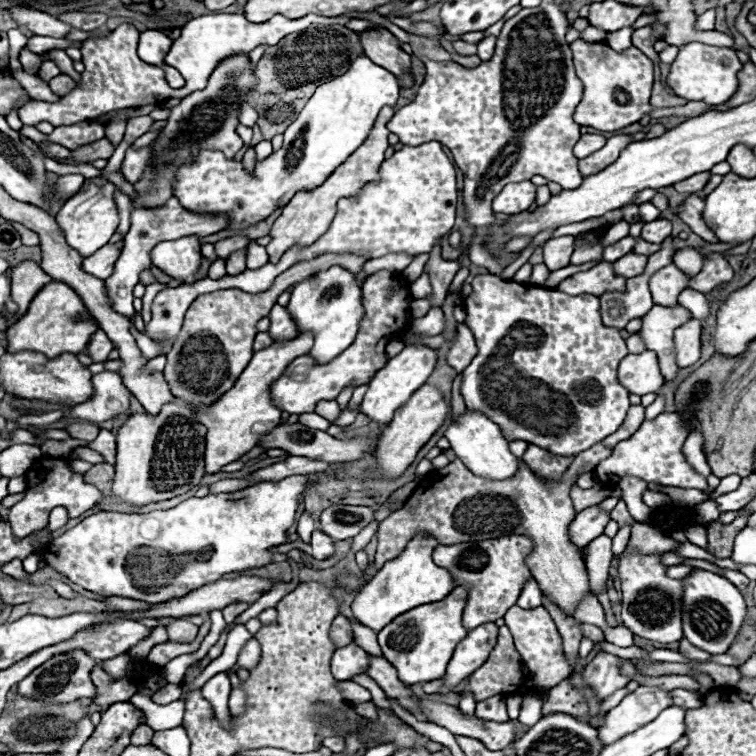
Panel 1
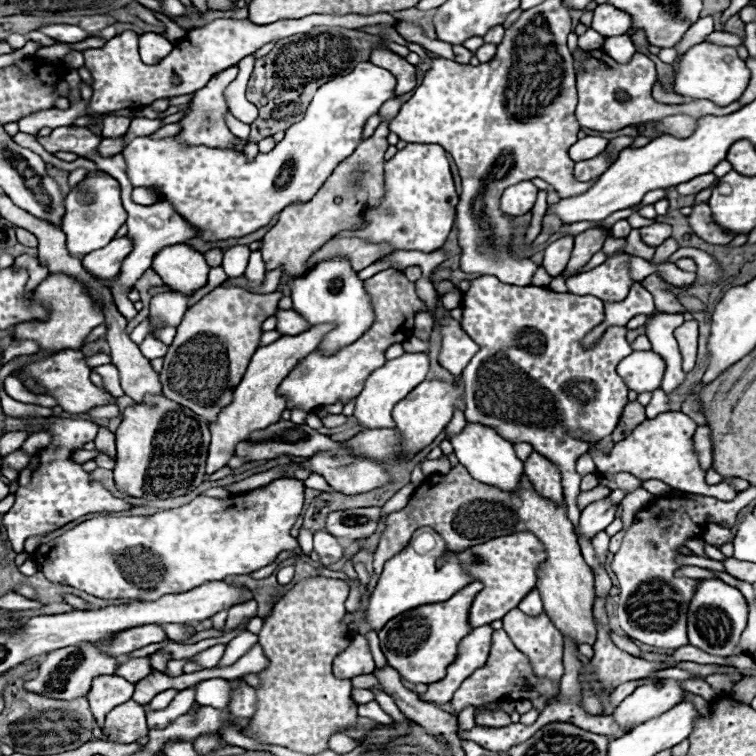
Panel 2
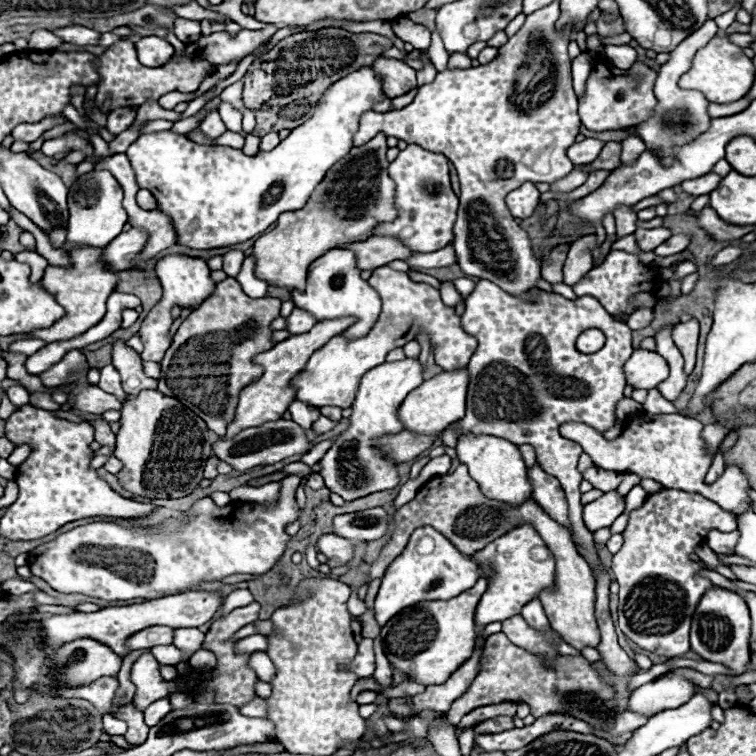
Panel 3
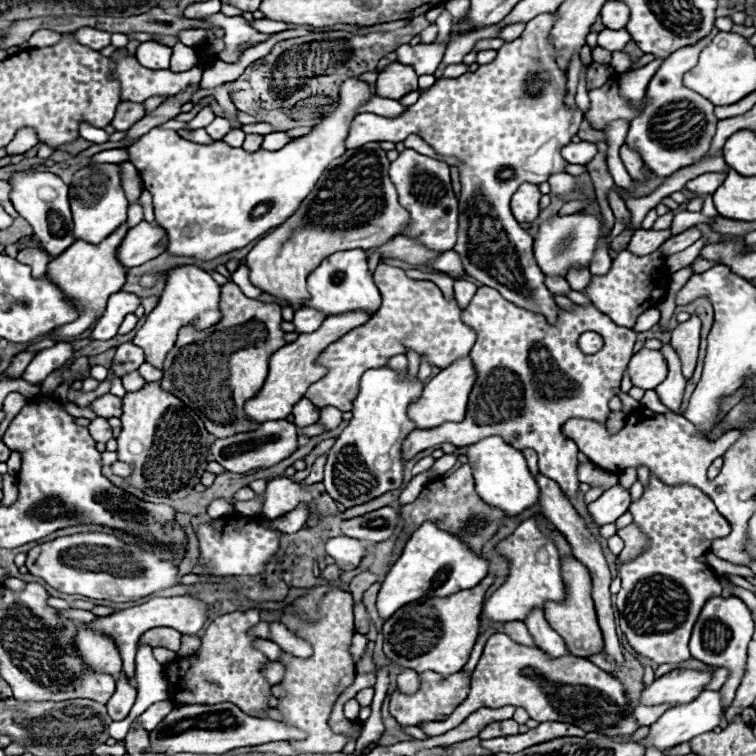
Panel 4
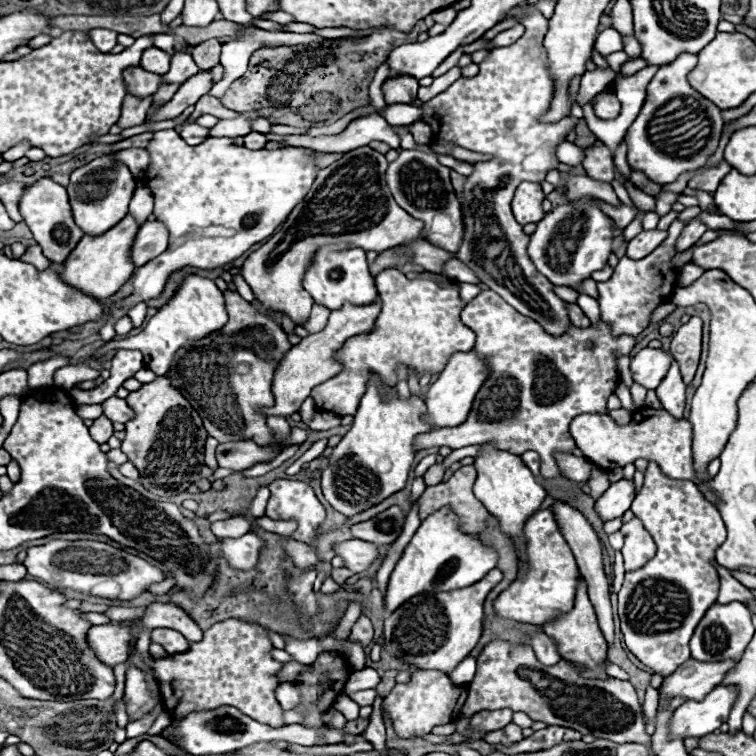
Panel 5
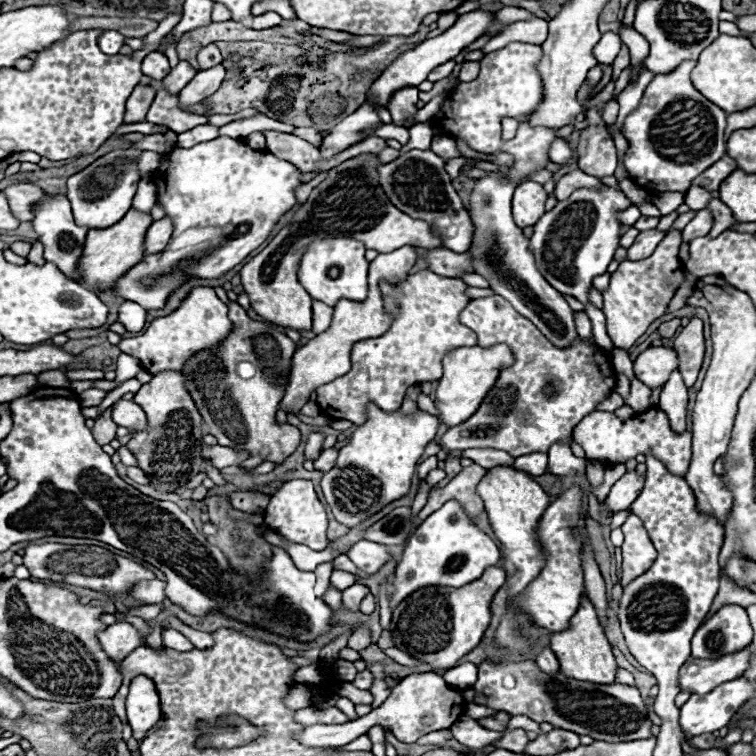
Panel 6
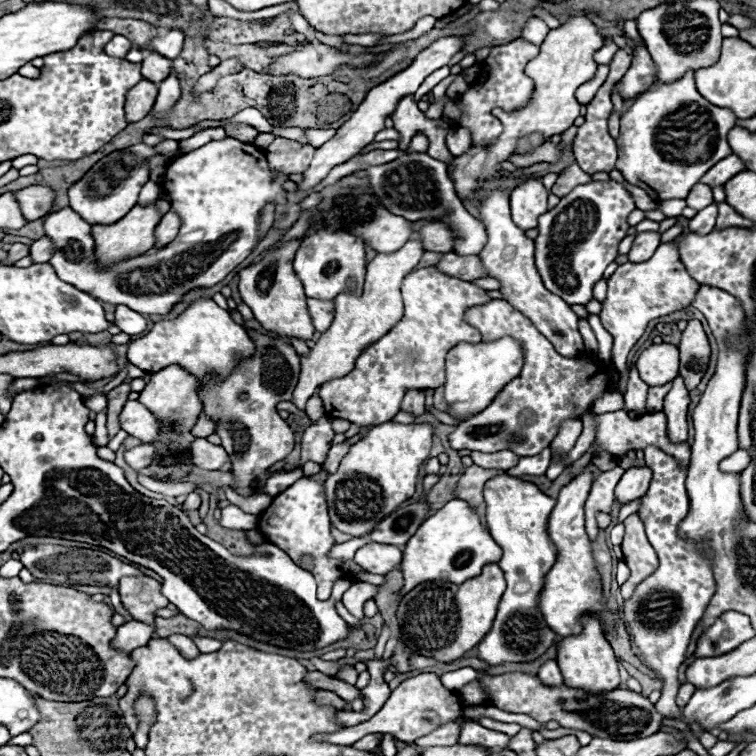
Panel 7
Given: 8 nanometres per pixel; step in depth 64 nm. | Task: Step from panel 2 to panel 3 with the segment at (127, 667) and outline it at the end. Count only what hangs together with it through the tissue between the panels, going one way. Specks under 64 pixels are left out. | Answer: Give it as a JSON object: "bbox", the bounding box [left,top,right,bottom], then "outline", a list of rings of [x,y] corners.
{"bbox":[130,652,170,710],"outline":[[[144,652],[136,658],[130,670],[130,680],[138,688],[134,696],[136,710],[146,710],[152,702],[170,696],[166,680],[160,674],[160,664],[150,652]]]}

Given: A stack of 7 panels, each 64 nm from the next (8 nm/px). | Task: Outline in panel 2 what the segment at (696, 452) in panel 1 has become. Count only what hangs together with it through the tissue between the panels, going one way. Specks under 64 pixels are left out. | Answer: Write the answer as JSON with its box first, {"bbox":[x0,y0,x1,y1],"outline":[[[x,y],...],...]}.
{"bbox":[694,426,712,470],"outline":[[[698,426],[696,434],[694,434],[694,452],[698,454],[698,460],[700,460],[700,466],[704,470],[708,470],[712,466],[712,438],[710,438],[712,430],[708,426]]]}

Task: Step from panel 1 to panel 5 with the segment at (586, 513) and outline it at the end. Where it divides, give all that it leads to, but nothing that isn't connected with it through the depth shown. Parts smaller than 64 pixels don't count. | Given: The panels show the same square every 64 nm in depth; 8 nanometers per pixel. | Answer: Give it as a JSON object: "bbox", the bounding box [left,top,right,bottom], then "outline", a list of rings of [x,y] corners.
{"bbox":[596,478,636,522],"outline":[[[622,478],[622,480],[610,484],[610,488],[596,500],[596,512],[600,514],[600,518],[604,522],[614,520],[614,518],[622,516],[626,510],[630,510],[634,496],[636,496],[634,480]]]}

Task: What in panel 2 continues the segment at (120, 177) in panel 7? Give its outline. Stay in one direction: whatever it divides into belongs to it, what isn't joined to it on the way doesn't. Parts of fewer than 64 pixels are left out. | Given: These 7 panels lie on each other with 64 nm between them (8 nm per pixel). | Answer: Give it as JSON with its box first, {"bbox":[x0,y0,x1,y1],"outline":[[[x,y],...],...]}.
{"bbox":[62,176,126,256],"outline":[[[86,176],[66,196],[66,214],[62,230],[66,234],[66,246],[76,256],[86,256],[98,248],[104,248],[126,222],[126,210],[120,202],[120,184],[112,176]]]}

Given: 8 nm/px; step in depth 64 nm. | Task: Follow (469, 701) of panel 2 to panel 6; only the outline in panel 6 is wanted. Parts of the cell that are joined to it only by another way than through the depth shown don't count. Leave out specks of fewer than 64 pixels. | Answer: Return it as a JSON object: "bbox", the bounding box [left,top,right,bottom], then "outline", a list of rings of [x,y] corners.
{"bbox":[472,660,652,742],"outline":[[[486,660],[478,668],[480,682],[476,680],[476,698],[472,704],[504,710],[510,714],[524,714],[538,724],[550,722],[556,728],[572,730],[576,734],[588,734],[594,740],[630,742],[632,738],[652,736],[652,722],[648,718],[648,706],[634,686],[626,684],[590,684],[566,678],[562,672],[548,676],[532,660],[526,662],[492,662]]]}

